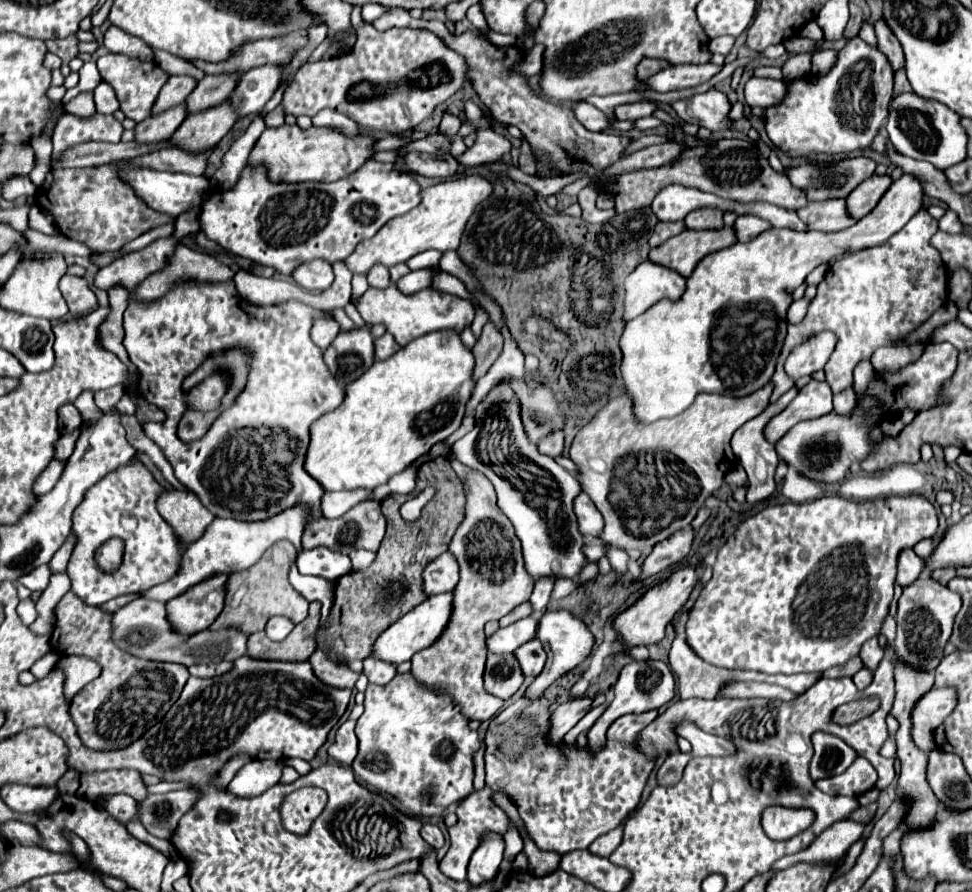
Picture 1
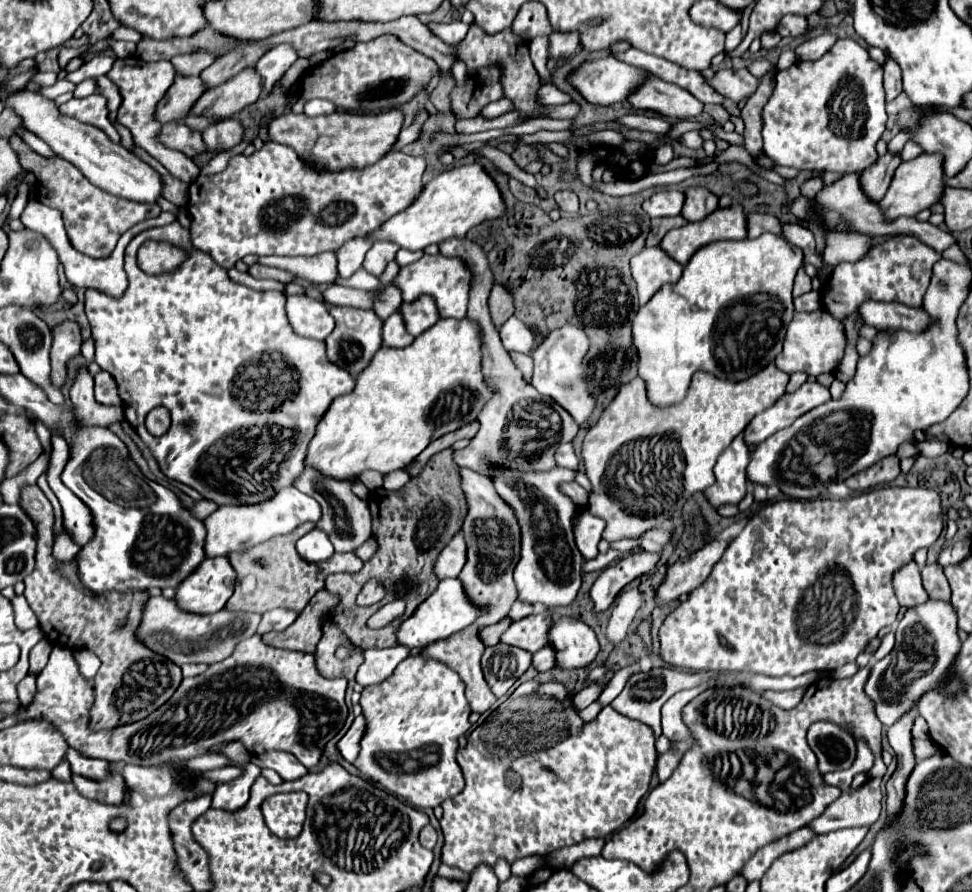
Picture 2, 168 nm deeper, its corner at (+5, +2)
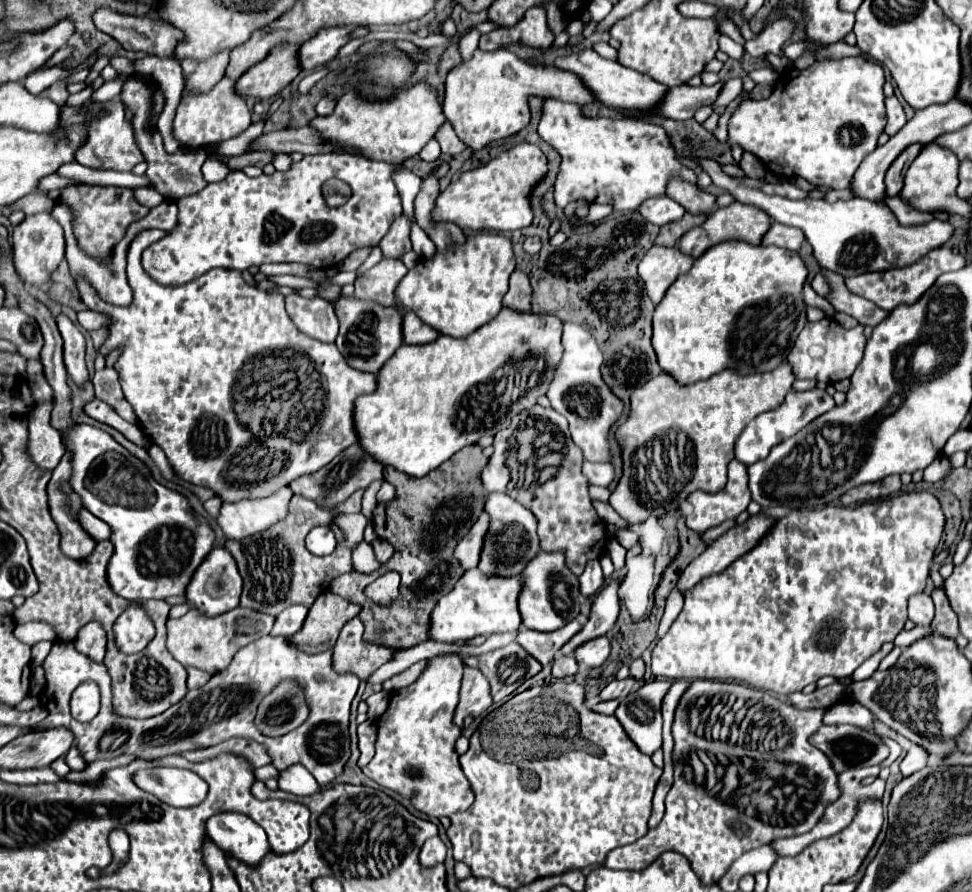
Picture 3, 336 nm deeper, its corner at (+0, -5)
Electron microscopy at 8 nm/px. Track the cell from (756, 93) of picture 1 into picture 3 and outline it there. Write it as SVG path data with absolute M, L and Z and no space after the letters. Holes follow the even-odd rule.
M723 82L715 84L715 86L675 86L669 88L667 94L663 96L663 100L649 108L649 110L617 110L623 116L635 116L635 118L671 118L671 120L689 120L693 118L693 114L707 104L713 104L719 96Z

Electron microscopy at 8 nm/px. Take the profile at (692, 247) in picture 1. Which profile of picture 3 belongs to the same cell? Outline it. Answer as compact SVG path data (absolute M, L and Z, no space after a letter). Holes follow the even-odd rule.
M733 202L727 208L713 210L701 226L695 226L693 230L685 232L683 238L679 240L679 250L685 250L685 254L693 254L693 258L699 258L707 248L711 248L713 244L719 244L723 240L745 240L749 244L761 244L761 240L769 228L771 228L771 218L767 212L763 212L761 208L751 206L751 204Z

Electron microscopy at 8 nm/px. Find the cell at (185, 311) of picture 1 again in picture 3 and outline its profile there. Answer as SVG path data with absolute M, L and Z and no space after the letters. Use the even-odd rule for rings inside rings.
M143 230L129 244L129 250L127 250L127 278L129 278L129 286L133 290L133 302L129 306L113 306L113 304L105 302L95 292L95 288L89 286L85 280L77 282L77 290L81 294L81 300L87 304L87 308L99 310L99 312L107 312L113 318L113 324L109 328L109 338L105 340L105 344L101 348L101 354L107 356L113 348L123 346L123 354L115 362L115 370L119 372L119 380L121 380L121 386L123 386L125 400L133 404L133 410L135 410L135 414L139 418L141 432L153 444L163 448L163 452L167 454L175 474L181 476L187 482L203 484L203 486L213 488L215 494L221 496L225 502L237 502L237 500L243 500L243 498L259 498L259 496L267 496L273 490L277 490L279 486L287 486L295 478L307 474L307 462L309 462L311 450L313 450L313 446L321 438L359 438L357 432L355 432L353 402L355 402L355 398L359 398L363 394L371 394L377 388L377 376L361 372L361 370L353 370L351 366L347 366L347 362L339 356L339 350L337 350L335 344L319 342L319 340L309 338L303 332L299 332L297 326L291 322L289 314L285 312L283 296L281 294L267 294L263 290L257 290L255 286L247 286L243 276L241 276L241 272L237 272L237 270L215 268L215 270L209 270L209 272L201 274L193 282L187 282L187 284L175 286L175 288L173 286L157 284L143 270L143 266L141 266L141 252L147 246L153 244L153 242L157 242L159 238L163 238L163 236L165 236L163 230ZM259 450L275 450L275 452L279 452L279 462L277 462L279 466L265 466L263 458L261 458L261 464L259 464Z

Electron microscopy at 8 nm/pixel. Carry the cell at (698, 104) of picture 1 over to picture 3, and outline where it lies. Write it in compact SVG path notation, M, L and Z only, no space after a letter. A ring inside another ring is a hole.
M591 48L581 50L577 54L567 54L567 56L555 58L553 64L561 70L567 70L567 72L573 72L575 76L579 76L581 82L585 84L585 88L593 94L593 98L605 106L611 106L611 108L647 110L649 106L655 106L655 102L659 102L659 98L663 98L663 94L667 92L667 86L659 86L659 82L655 82L653 78L647 78L645 74L625 68L619 62L605 60Z

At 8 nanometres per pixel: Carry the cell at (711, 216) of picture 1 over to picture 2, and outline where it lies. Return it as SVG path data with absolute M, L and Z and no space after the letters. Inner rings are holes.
M692 187L686 191L686 203L682 209L682 217L686 221L702 221L716 209L718 209L718 197L712 195L708 189Z

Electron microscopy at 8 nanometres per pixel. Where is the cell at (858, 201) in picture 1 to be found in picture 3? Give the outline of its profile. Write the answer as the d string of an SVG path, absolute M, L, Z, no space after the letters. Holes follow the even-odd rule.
M915 142L911 146L907 146L907 150L903 150L897 160L889 166L887 176L885 176L885 186L887 186L887 196L897 196L903 188L903 178L905 178L905 170L911 166L911 162L917 158L917 154L921 152L921 144Z

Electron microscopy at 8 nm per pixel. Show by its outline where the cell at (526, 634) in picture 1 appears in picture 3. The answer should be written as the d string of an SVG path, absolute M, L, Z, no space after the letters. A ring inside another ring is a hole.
M569 622L567 626L551 632L551 634L535 634L533 630L521 628L517 634L517 644L521 644L533 658L537 658L541 664L549 664L553 656L559 652L563 644L567 644L569 638L573 638L581 630L581 624Z

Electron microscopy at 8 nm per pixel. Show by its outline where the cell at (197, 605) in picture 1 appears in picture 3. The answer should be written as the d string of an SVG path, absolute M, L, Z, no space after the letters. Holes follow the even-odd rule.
M215 546L193 574L193 578L187 586L187 602L203 614L211 614L211 616L223 614L223 612L239 606L241 588L243 588L243 578L239 576L233 556L223 546Z

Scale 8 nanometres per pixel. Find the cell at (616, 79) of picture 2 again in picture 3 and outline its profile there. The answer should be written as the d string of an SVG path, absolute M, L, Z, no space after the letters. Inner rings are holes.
M475 50L469 60L461 60L455 68L449 70L445 78L445 116L451 122L457 136L471 148L483 150L495 140L509 138L525 128L531 119L528 105L529 96L547 96L563 98L565 102L575 102L585 106L593 102L585 86L559 68L535 68L523 62L517 54L509 50L483 52Z

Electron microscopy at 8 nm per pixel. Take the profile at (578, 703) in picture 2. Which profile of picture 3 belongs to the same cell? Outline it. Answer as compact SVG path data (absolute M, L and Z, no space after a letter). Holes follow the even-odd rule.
M627 678L627 680L613 680L609 682L603 692L599 694L601 700L613 700L613 698L623 698L627 696L635 686L635 678Z

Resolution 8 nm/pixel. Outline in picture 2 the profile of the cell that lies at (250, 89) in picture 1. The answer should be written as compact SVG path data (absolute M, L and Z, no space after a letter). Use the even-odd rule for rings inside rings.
M274 47L266 55L260 57L260 61L254 65L256 73L262 77L262 89L264 93L270 93L274 85L282 79L282 75L288 71L288 67L298 59L296 51L292 47Z

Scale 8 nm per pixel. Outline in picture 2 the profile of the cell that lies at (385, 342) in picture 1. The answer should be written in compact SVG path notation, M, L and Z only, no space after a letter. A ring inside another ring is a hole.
M392 313L382 327L382 345L384 347L406 347L414 341L412 335L406 333L402 317L398 313Z

